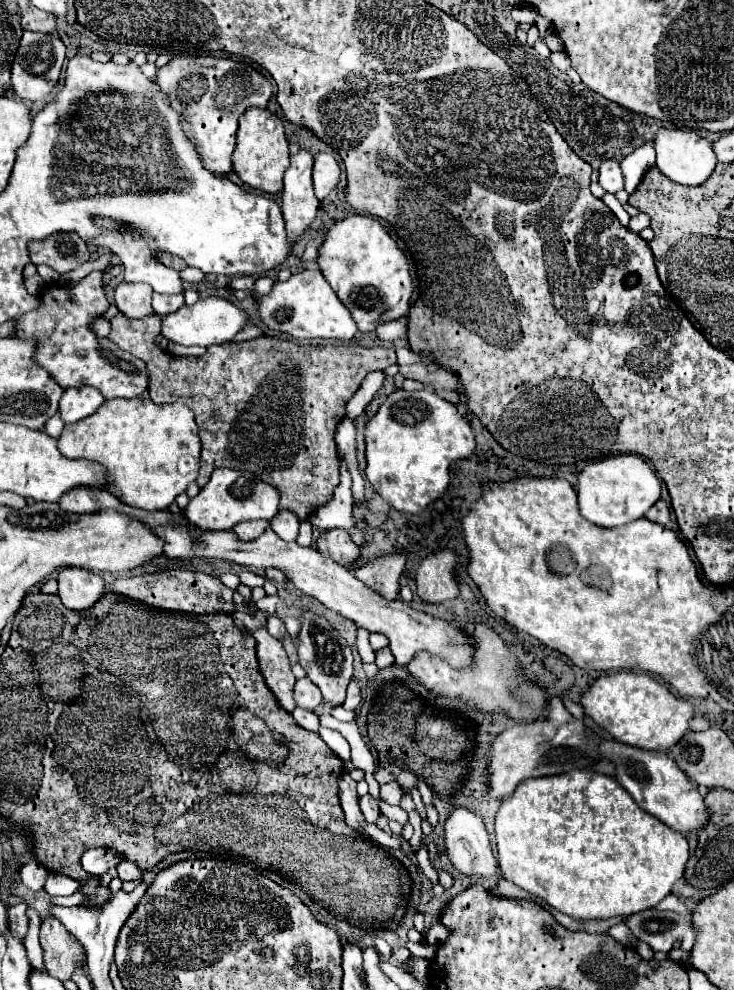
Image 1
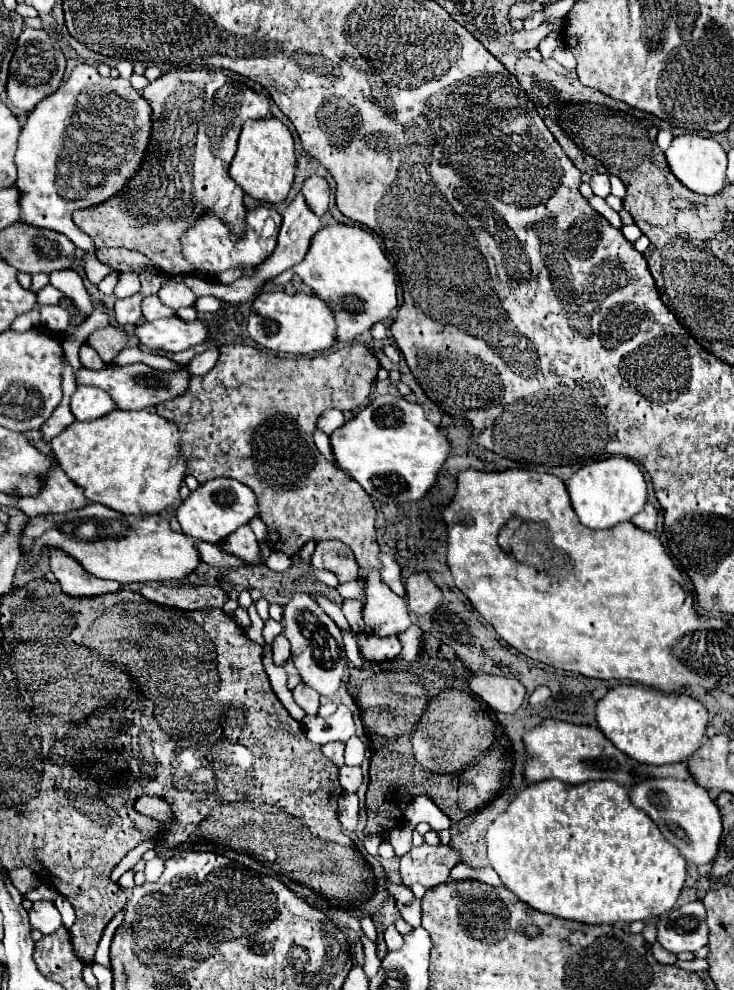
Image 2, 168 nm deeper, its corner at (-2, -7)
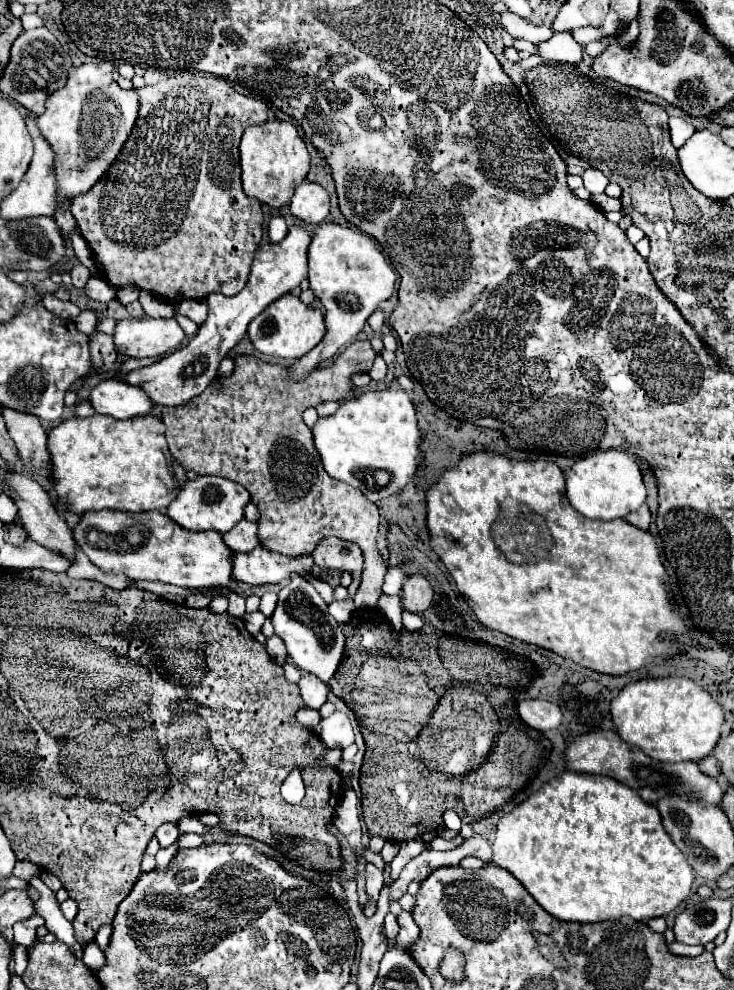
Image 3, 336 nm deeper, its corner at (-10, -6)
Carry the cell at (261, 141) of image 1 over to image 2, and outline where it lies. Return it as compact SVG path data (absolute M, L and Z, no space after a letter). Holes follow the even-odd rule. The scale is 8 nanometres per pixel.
M254 119L242 125L238 137L238 151L230 165L232 179L254 199L264 203L282 203L294 183L296 175L296 155L294 155L294 137L280 119Z

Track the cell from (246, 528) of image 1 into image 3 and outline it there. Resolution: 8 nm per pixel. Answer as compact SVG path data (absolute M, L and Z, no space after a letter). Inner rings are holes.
M240 520L234 526L234 530L228 530L222 538L224 538L226 546L230 546L230 550L234 550L234 552L250 552L256 546L260 546L258 526L248 520Z

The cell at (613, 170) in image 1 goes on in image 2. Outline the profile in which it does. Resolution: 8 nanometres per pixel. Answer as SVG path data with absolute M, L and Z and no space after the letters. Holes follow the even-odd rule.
M596 173L590 177L590 187L592 187L592 193L598 195L598 197L606 197L610 195L610 175L608 173Z

